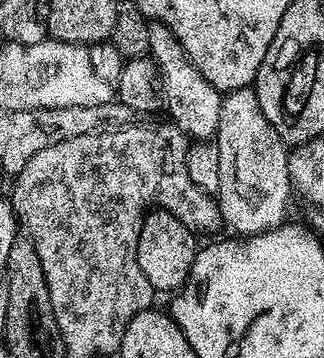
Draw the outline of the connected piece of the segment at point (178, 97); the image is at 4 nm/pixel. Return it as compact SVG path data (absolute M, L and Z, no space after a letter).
M151 24L148 31L148 43L150 44L149 56L157 64L157 72L160 74L160 85L164 90L164 101L170 105L170 113L173 124L177 125L187 138L210 137L218 132L222 119L223 94L196 71L196 67L188 59L184 47L180 47L178 40L172 35L172 31L166 25Z

